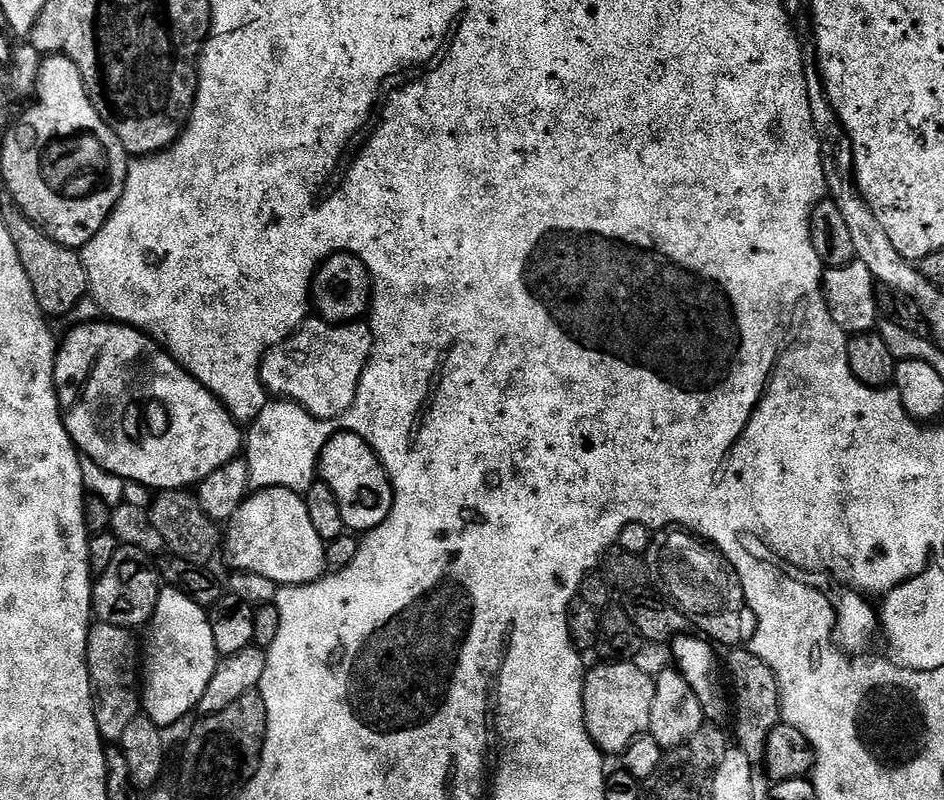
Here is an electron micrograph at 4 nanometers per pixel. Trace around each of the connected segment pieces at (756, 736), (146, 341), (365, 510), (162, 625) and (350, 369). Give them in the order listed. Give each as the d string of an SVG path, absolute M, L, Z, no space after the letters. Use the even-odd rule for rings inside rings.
M736 646L731 649L732 652L728 656L728 672L726 668L726 676L732 679L732 696L730 692L730 700L736 703L736 736L734 732L734 740L738 747L749 756L753 762L760 762L764 759L764 751L766 750L766 742L770 730L777 727L781 723L780 715L780 687L776 681L775 674L770 670L770 666L766 666L766 662L762 662L762 658L758 658L754 653L744 646Z
M103 322L104 324L84 324L74 329L59 345L55 360L55 386L59 398L60 409L63 412L65 431L71 436L77 452L81 456L94 458L98 466L110 470L110 474L118 474L127 480L141 483L151 490L188 490L193 486L203 484L205 478L214 474L222 466L237 459L242 452L242 428L233 420L231 412L224 407L224 403L212 393L205 384L199 384L166 350L162 350L152 337L148 337L136 328L130 328L119 322Z
M343 430L330 437L321 450L318 476L330 490L340 499L340 508L344 511L344 522L349 529L357 528L360 534L367 533L384 521L385 513L380 512L380 504L376 500L360 500L364 495L376 496L380 488L376 484L368 484L368 475L378 468L376 453L371 451L368 441L363 440L358 432ZM368 484L368 485L367 485Z
M165 587L158 598L158 606L154 610L148 632L148 653L143 653L142 660L148 663L148 673L143 673L143 683L148 686L142 692L142 712L155 727L167 730L171 724L179 722L183 716L195 713L202 702L202 694L206 694L206 686L210 686L210 678L214 678L217 655L214 646L214 630L209 613L200 608L180 589Z
M309 318L281 344L264 353L258 379L273 397L300 404L316 420L340 420L356 402L364 365L371 353L372 329L367 323L338 325Z

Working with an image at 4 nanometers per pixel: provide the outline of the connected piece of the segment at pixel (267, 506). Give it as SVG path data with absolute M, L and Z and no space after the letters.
M282 487L251 493L232 512L222 534L224 556L233 571L261 574L278 586L301 587L325 575L326 542L318 537L303 497Z

